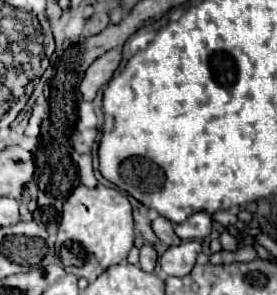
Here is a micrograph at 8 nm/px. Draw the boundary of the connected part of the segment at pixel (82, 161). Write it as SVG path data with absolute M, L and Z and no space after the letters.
M91 153L89 155L77 155L77 167L81 184L95 187L97 179L94 175Z

